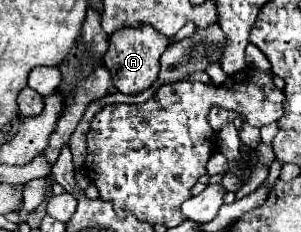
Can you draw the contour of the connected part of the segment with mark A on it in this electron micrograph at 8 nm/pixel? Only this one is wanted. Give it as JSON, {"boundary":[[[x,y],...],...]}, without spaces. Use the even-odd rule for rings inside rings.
{"boundary":[[[142,24],[138,28],[122,28],[108,36],[108,52],[102,58],[102,64],[112,76],[112,82],[116,90],[122,94],[138,94],[146,88],[150,88],[156,82],[158,70],[160,70],[160,54],[168,48],[170,38],[160,34],[158,30],[152,30],[150,26]]]}

